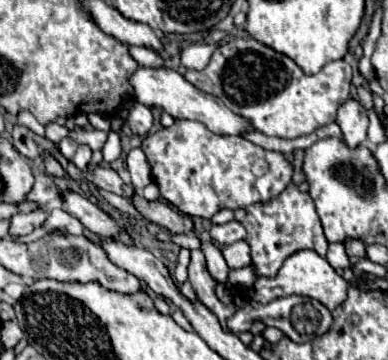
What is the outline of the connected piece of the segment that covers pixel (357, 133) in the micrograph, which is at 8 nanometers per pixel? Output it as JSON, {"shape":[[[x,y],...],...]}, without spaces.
{"shape":[[[347,99],[337,113],[337,125],[343,131],[343,141],[349,149],[359,147],[367,139],[367,109],[361,107],[355,99]]]}

